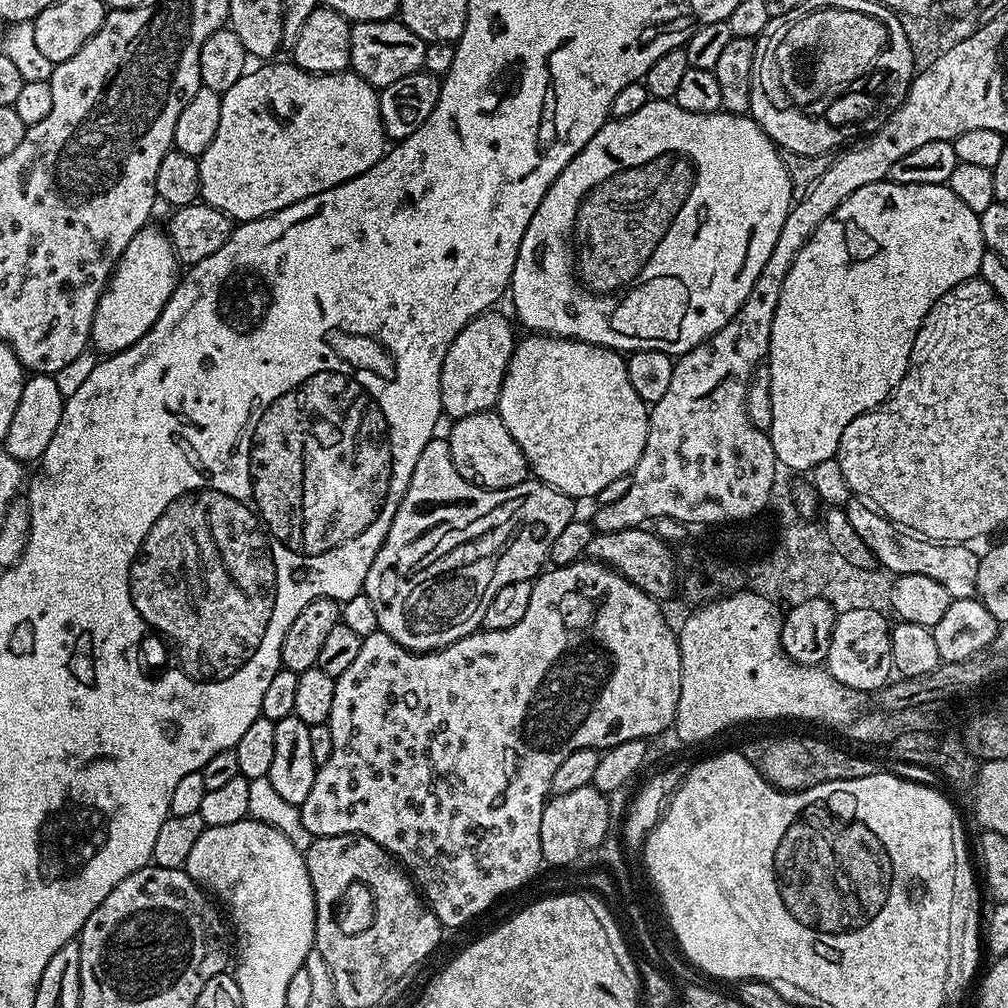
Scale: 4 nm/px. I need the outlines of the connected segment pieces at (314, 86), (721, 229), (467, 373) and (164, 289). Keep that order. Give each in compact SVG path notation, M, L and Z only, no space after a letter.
M291 62L276 63L265 63L263 65L264 72L249 71L246 78L234 82L232 88L227 88L222 93L224 113L218 122L218 134L214 138L214 142L210 142L210 146L206 146L206 150L198 157L200 162L200 200L220 212L225 212L236 222L257 220L263 216L269 216L280 208L294 206L294 202L302 202L302 198L310 198L322 190L330 190L334 185L346 182L351 176L362 174L370 166L374 166L377 160L383 158L386 151L386 137L382 118L378 111L377 89L368 85L365 80L361 80L358 73L349 70L319 76L317 72L301 72L300 67Z
M649 98L646 106L641 106L635 114L626 114L626 118L617 120L609 119L602 130L598 130L598 134L594 134L594 138L590 138L583 150L564 167L562 174L558 174L538 210L534 210L534 218L530 218L530 226L526 226L522 246L518 250L510 285L512 308L517 316L515 319L520 319L532 334L581 340L603 348L614 348L621 354L662 350L667 356L679 358L722 330L722 326L726 326L726 322L738 314L742 302L746 302L750 290L754 290L754 282L758 282L758 274L762 274L762 266L766 266L766 258L770 258L774 242L778 242L782 222L786 222L786 214L792 210L793 203L792 183L781 149L760 129L751 115L723 110L691 112L682 110L675 99Z
M489 310L475 316L464 329L450 342L450 350L446 350L446 358L442 362L442 378L440 379L440 406L445 417L452 416L453 421L466 418L470 414L491 412L496 407L496 400L500 397L502 382L506 378L508 363L512 352L518 343L518 336L512 333L513 321L503 316L500 310Z
M146 226L130 238L130 246L121 254L100 296L90 337L91 347L97 353L111 354L134 346L134 342L158 322L158 314L162 314L166 302L170 302L170 294L174 294L178 283L176 251L172 249L167 231L163 227L152 227Z

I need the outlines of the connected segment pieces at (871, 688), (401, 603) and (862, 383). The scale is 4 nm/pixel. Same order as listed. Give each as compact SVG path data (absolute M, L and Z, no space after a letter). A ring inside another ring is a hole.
M843 610L837 615L826 667L834 679L852 689L853 693L873 694L893 679L892 630L888 618L878 610Z
M434 438L426 442L426 450L422 450L422 455L418 458L418 466L414 466L410 486L406 486L406 494L394 514L394 522L390 522L390 530L382 546L378 554L374 554L374 562L370 562L370 574L366 574L363 595L368 596L371 604L374 605L374 614L378 614L379 631L394 638L394 642L398 642L404 648L409 648L411 652L436 652L439 648L450 646L477 631L482 622L482 614L486 614L486 606L490 606L490 598L494 598L494 594L498 594L502 586L510 586L510 582L519 580L532 580L539 576L545 565L549 563L548 555L550 546L554 546L554 538L558 538L558 533L574 518L572 504L574 505L573 497L562 494L535 478L529 478L518 486L509 488L480 488L466 478L462 478L458 470L454 470L447 439Z
M889 179L879 180L877 184L862 186L858 190L854 190L854 194L850 194L850 198L846 198L846 202L842 202L842 206L838 206L838 210L834 210L834 214L830 218L826 218L826 222L822 222L822 226L818 226L818 230L814 230L814 234L808 239L806 246L802 246L800 255L794 258L794 266L790 266L790 274L786 274L786 282L782 282L782 295L778 298L778 310L774 310L774 326L770 326L770 346L768 347L766 366L770 370L770 406L774 410L774 418L772 419L772 424L768 427L767 433L768 439L772 442L777 464L792 466L798 473L808 474L811 473L814 466L818 466L818 462L831 460L839 453L842 430L846 430L846 426L850 426L850 422L854 422L854 418L874 410L883 400L887 400L892 395L892 391L898 386L898 382L902 382L902 378L906 374L908 363L910 362L910 354L914 350L914 338L918 338L918 330L922 326L926 314L935 306L938 298L942 298L954 286L979 277L985 251L982 226L980 225L978 213L970 210L970 206L966 206L966 202L961 202L958 194L954 194L954 190L950 190L947 184L894 184Z

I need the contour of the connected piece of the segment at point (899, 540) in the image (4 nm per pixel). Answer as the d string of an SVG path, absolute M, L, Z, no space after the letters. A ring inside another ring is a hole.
M860 498L849 500L846 511L850 518L850 526L854 526L858 538L862 538L866 546L870 546L879 567L896 576L922 574L926 578L934 578L934 582L938 582L938 586L945 587L953 600L976 596L980 556L972 549L975 547L964 542L925 540L924 537L917 536L895 524L893 520L887 520L882 513L877 512Z

